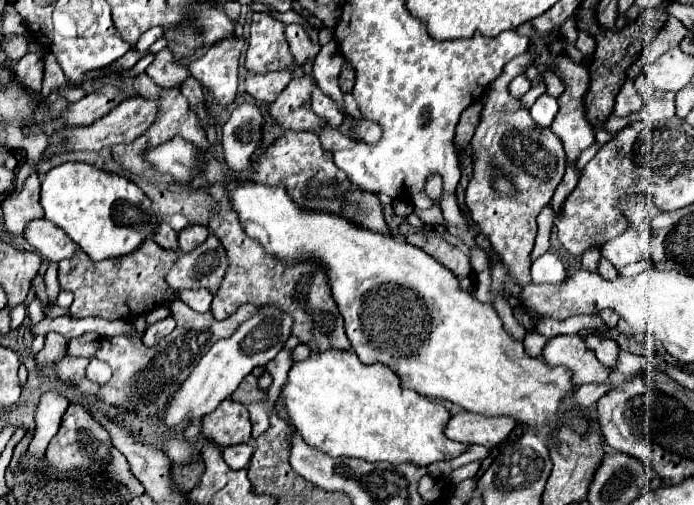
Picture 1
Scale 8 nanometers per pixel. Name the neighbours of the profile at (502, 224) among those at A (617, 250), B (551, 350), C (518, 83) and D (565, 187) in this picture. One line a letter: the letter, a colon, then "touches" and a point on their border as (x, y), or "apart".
A: apart
B: apart
C: touches (509, 83)
D: touches (554, 190)

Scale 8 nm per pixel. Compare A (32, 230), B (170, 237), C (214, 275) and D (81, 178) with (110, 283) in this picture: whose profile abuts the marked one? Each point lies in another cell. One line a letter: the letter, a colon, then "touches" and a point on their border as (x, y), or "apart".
A: touches (69, 258)
B: touches (162, 246)
C: touches (168, 272)
D: touches (111, 258)

